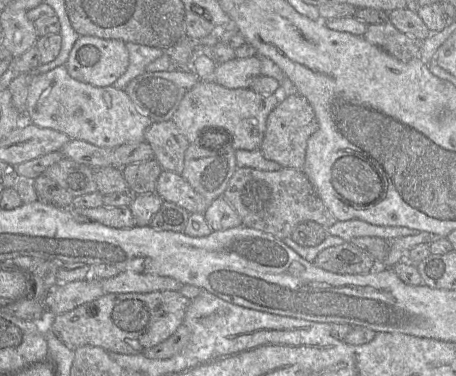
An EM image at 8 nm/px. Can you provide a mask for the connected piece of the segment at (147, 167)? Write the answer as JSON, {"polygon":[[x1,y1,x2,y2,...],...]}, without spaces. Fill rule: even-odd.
{"polygon":[[155,159,132,163,121,170,130,192,134,195,154,193,157,179,163,171]]}

